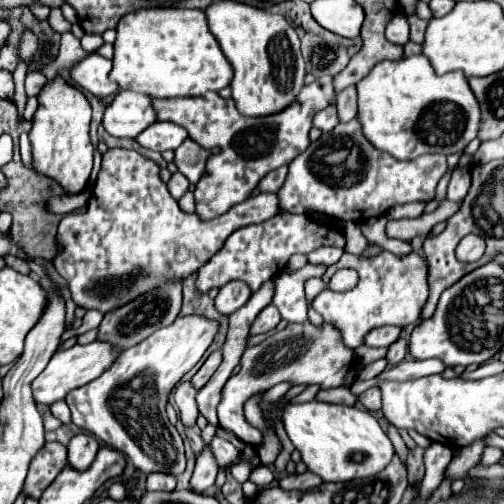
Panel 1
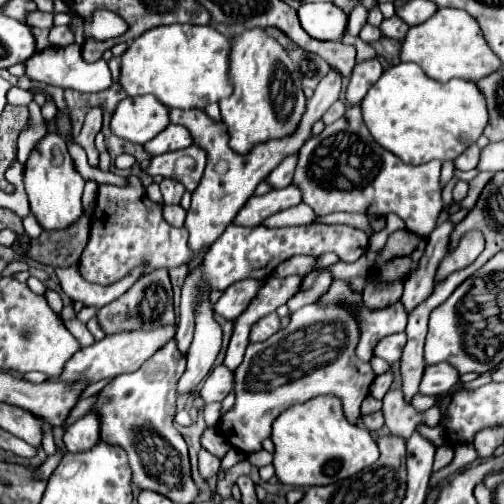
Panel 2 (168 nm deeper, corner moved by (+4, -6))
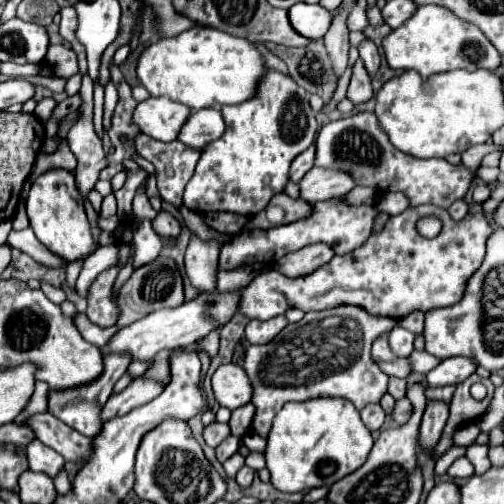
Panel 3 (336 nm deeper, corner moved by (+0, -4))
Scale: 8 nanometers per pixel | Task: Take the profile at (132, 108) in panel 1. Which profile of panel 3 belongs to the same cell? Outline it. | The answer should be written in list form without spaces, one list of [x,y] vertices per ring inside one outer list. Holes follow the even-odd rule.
[[[148,97],[134,109],[132,121],[144,135],[152,139],[174,141],[190,113],[192,109],[182,103],[174,103],[168,97]]]

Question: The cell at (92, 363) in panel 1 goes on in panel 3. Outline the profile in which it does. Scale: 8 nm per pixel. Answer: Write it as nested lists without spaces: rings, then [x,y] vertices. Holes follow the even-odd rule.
[[[234,291],[234,293],[214,293],[214,295],[208,295],[208,293],[202,293],[200,297],[188,301],[188,303],[182,303],[180,307],[176,309],[160,309],[156,313],[150,313],[148,317],[128,325],[128,327],[122,327],[116,335],[112,335],[112,339],[100,349],[102,355],[108,355],[108,353],[132,353],[132,361],[152,361],[154,355],[162,349],[174,349],[174,347],[180,347],[180,345],[192,345],[196,339],[208,335],[216,325],[226,325],[230,321],[230,317],[236,313],[236,301],[240,299],[240,291]],[[208,301],[214,301],[216,305],[210,309],[210,317],[204,317],[204,309]]]

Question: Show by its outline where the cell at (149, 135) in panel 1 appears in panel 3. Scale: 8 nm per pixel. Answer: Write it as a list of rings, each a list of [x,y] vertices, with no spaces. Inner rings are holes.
[[[200,109],[194,111],[192,117],[182,125],[178,133],[178,141],[182,141],[188,147],[204,149],[208,141],[218,139],[224,133],[224,119],[218,109]]]

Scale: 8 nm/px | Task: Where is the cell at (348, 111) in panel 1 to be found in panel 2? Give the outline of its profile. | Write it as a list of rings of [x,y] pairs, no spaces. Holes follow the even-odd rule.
[[[376,57],[366,59],[362,63],[356,63],[352,77],[350,77],[350,83],[348,83],[348,89],[346,89],[346,99],[352,105],[358,105],[364,99],[364,95],[368,93],[368,89],[380,79],[382,71],[384,69]]]

